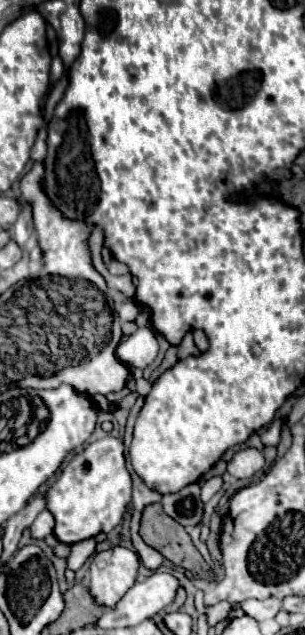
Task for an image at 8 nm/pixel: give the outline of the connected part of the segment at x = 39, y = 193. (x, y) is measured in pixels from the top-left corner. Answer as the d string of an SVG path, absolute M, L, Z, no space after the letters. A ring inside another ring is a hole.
M35 163L33 169L21 179L21 201L33 205L33 221L35 221L35 229L39 233L39 245L43 249L45 273L69 277L69 279L85 279L85 281L95 283L103 293L107 293L105 279L93 267L91 251L87 245L87 239L89 239L91 231L95 229L95 225L87 223L87 221L71 221L71 219L63 217L63 213L59 213L59 209L55 209L55 205L51 205L51 201L47 201L47 193L43 193L43 177L45 177L43 163Z

